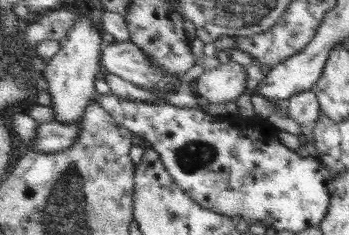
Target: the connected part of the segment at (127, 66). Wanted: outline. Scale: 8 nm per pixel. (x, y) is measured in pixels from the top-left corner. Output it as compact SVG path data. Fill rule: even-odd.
M132 41L104 44L102 65L108 73L121 76L155 94L170 94L179 86L181 75L164 72Z

